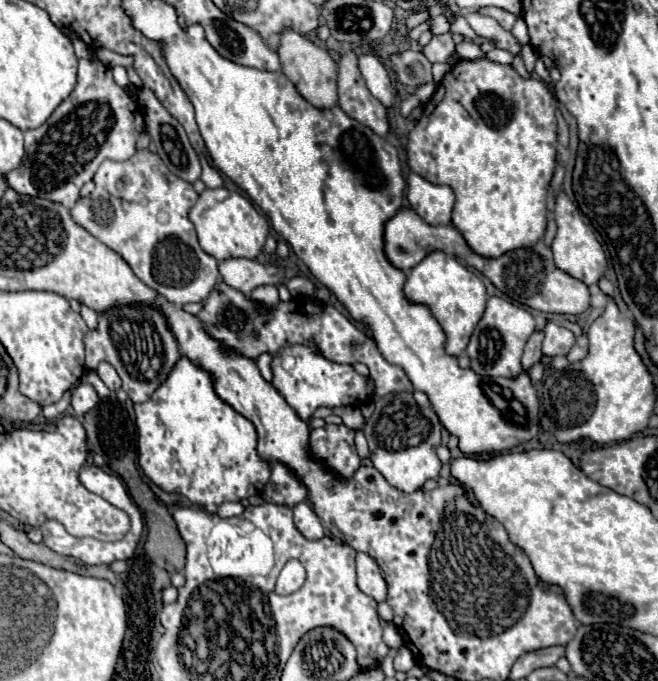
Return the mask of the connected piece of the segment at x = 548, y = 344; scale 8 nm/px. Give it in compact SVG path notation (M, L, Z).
M548 322L544 328L544 342L542 342L542 354L544 356L566 356L570 352L570 348L574 346L576 338L568 328L562 328L554 322Z

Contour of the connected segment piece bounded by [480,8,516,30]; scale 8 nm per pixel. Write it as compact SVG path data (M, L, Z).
M482 8L480 12L486 14L486 16L492 16L504 30L512 30L512 26L516 22L516 16L514 14L506 12L506 10L500 10L500 8Z

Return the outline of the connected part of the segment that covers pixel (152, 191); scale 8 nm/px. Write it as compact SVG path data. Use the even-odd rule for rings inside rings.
M148 150L136 152L130 160L124 160L124 162L106 160L102 162L102 166L94 176L96 188L92 192L92 198L90 196L78 198L78 202L70 208L70 214L74 222L86 228L96 240L100 240L114 252L122 254L122 258L130 264L134 274L146 286L166 296L172 304L184 306L188 302L204 302L218 282L218 262L200 248L196 240L194 224L188 218L192 204L196 204L198 200L196 190L192 188L192 184L172 176L166 170L168 168L164 168L164 162L160 160L160 156Z

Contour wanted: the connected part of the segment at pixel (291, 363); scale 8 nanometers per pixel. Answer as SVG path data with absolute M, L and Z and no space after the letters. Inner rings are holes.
M312 342L280 348L272 358L270 368L274 376L274 388L286 398L286 402L298 412L302 420L308 420L320 406L360 406L374 398L374 384L370 378L356 374L350 364L336 364L326 360Z

